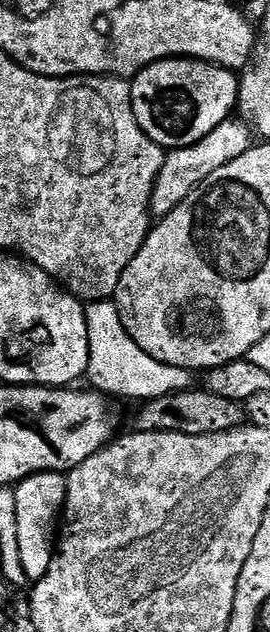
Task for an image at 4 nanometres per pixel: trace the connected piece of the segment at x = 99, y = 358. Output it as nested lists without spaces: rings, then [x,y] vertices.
[[[112,302],[91,303],[86,306],[87,333],[89,334],[89,369],[90,379],[96,390],[110,396],[125,394],[129,399],[144,401],[174,395],[177,391],[190,390],[190,372],[181,367],[172,367],[166,363],[155,361],[123,329],[123,321],[119,317],[116,306]]]

